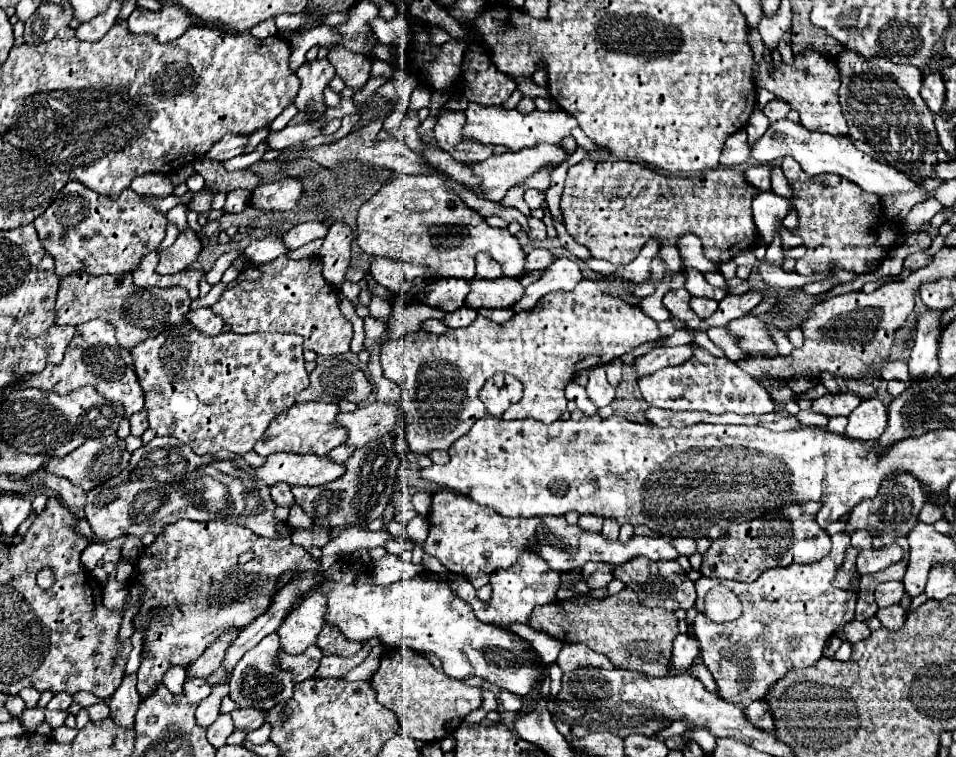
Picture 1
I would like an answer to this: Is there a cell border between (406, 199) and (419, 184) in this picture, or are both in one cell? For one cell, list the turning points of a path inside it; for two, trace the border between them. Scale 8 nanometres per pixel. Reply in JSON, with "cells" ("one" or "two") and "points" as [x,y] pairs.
{"cells":"one","points":[[413,193]]}

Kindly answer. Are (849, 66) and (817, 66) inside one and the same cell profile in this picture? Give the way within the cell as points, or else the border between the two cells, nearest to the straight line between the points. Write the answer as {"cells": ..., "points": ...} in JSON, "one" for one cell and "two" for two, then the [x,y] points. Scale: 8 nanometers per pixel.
{"cells":"two","points":[[835,60],[840,74],[840,88],[838,91],[839,102],[842,108],[842,113],[844,114],[844,117],[846,118],[849,127],[847,136]]}

